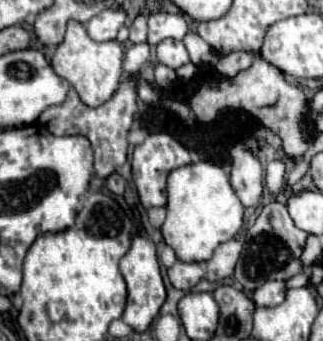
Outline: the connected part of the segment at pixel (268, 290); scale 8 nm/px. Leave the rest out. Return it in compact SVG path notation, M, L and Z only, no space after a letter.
M286 280L280 282L266 282L264 286L260 286L260 290L254 292L252 300L256 302L256 306L276 306L280 302L284 302L286 298Z

